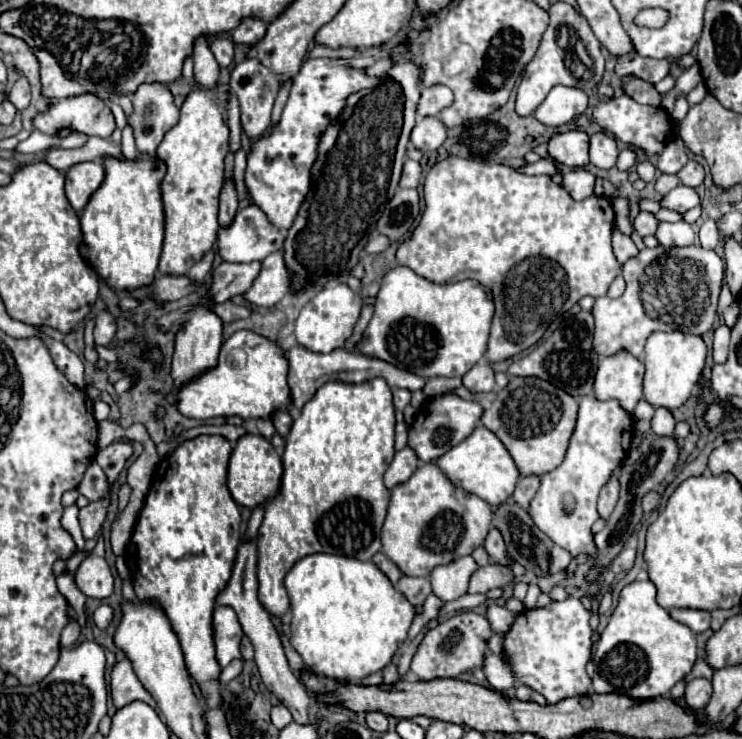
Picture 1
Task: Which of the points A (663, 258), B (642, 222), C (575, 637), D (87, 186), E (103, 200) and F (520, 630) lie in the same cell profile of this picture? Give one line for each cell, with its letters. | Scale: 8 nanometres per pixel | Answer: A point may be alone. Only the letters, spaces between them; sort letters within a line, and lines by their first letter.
A
B
C F
D
E

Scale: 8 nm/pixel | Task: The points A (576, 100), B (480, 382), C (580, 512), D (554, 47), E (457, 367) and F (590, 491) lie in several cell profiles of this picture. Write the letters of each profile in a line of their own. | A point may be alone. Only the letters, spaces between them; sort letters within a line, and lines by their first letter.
A
B
C F
D
E

